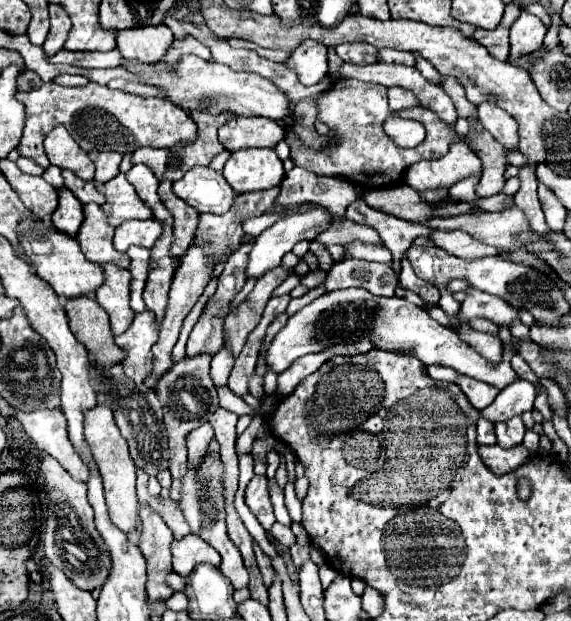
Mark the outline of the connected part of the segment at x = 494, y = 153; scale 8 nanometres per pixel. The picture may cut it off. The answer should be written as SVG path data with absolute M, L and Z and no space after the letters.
M480 128L480 134L476 132L476 136L468 136L468 140L470 138L474 142L476 156L484 164L482 178L480 178L480 182L476 186L478 196L486 198L486 196L498 194L506 184L506 178L504 178L506 168L508 168L506 154L510 150L506 146L500 146L500 142L496 142L496 138L492 138L492 134L488 134L484 128Z

